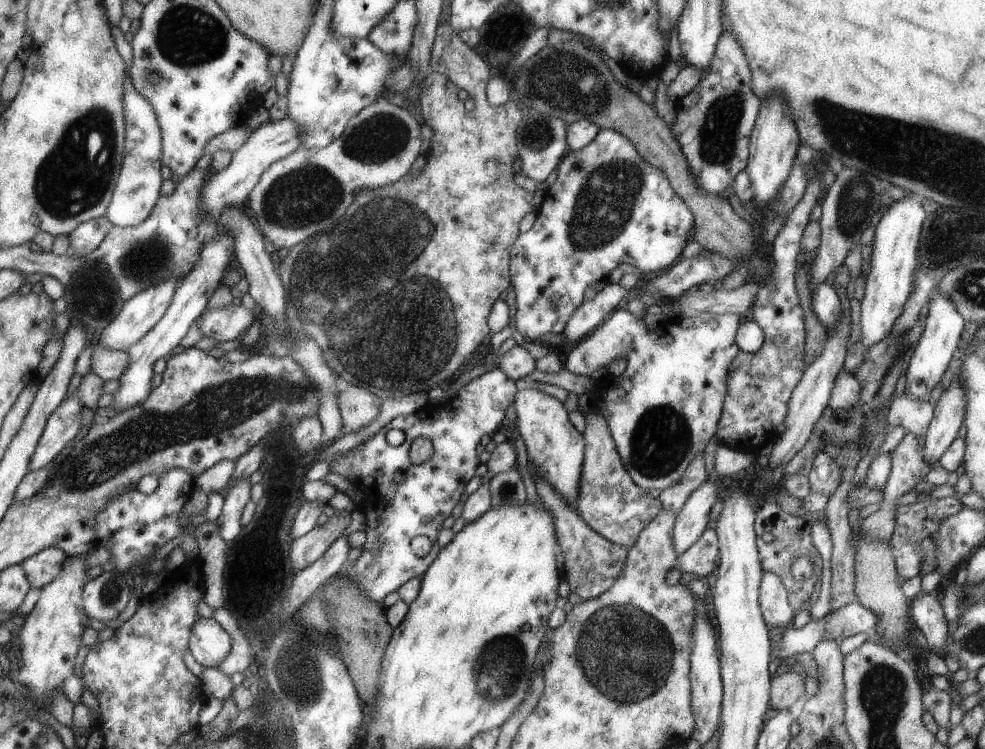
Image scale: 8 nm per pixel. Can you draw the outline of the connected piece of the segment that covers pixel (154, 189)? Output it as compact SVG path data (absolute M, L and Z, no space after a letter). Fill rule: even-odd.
M127 68L123 104L126 116L126 156L123 156L123 169L120 171L119 181L111 204L109 204L107 212L105 212L105 218L114 226L129 227L143 223L143 220L150 216L155 204L161 198L162 176L159 176L159 170L162 170L162 168L159 168L159 166L162 166L162 134L154 114L154 108L150 101L135 89L135 80L131 78L129 68Z

